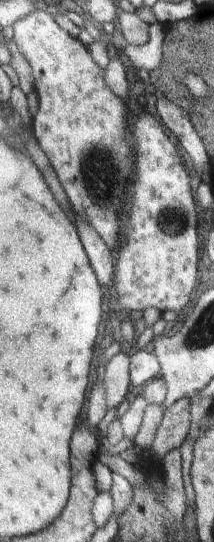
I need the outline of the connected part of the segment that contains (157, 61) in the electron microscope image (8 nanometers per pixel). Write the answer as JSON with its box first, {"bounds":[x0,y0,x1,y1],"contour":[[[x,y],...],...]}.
{"bounds":[122,22,165,72],"contour":[[[161,22],[150,25],[150,41],[146,45],[134,46],[126,42],[122,48],[136,70],[146,69],[148,72],[160,67],[162,61],[162,44],[165,25]]]}

